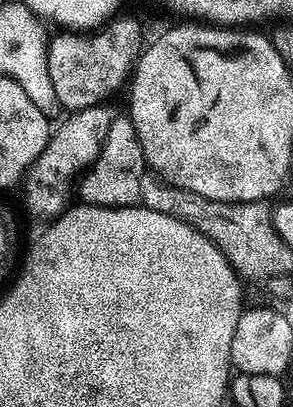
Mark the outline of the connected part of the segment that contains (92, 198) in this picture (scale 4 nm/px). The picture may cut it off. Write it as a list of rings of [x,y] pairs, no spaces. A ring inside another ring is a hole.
[[[117,119],[110,127],[108,140],[90,168],[79,178],[78,197],[90,205],[110,205],[113,209],[135,205],[140,200],[140,180],[146,171],[144,152],[131,119]]]

